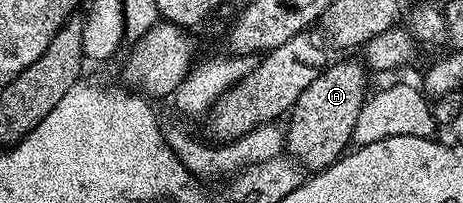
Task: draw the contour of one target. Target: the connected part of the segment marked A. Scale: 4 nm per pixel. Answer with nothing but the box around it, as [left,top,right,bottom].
[284,60,368,171]

